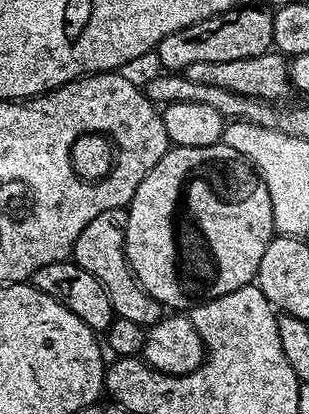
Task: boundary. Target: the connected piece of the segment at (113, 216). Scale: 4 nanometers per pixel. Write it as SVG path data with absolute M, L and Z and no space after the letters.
M114 208L105 210L105 214L97 214L97 218L93 218L93 222L89 222L89 226L81 230L81 234L77 234L73 262L89 270L89 274L93 274L93 278L97 278L101 286L105 286L116 316L129 318L129 322L150 326L163 319L165 309L140 286L138 278L131 271L131 264L127 261L126 227L127 208Z

